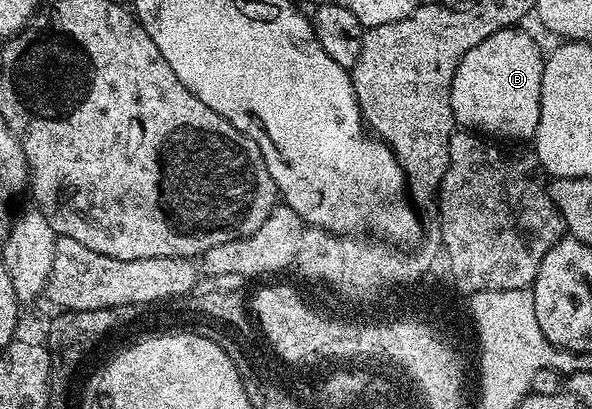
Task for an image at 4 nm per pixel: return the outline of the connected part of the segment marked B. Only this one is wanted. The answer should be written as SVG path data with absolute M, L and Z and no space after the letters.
M519 26L497 30L497 34L461 58L451 87L451 105L455 123L460 129L503 142L530 141L534 137L541 118L541 78L545 52L523 30Z

